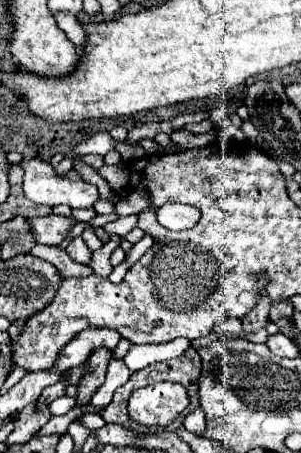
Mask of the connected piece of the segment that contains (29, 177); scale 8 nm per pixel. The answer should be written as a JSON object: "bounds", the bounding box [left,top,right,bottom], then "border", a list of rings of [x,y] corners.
{"bounds":[24,160,98,208],"border":[[[24,160],[24,192],[36,204],[58,206],[66,204],[70,208],[94,208],[98,200],[96,188],[80,180],[76,172],[58,176],[54,168],[40,160]]]}

